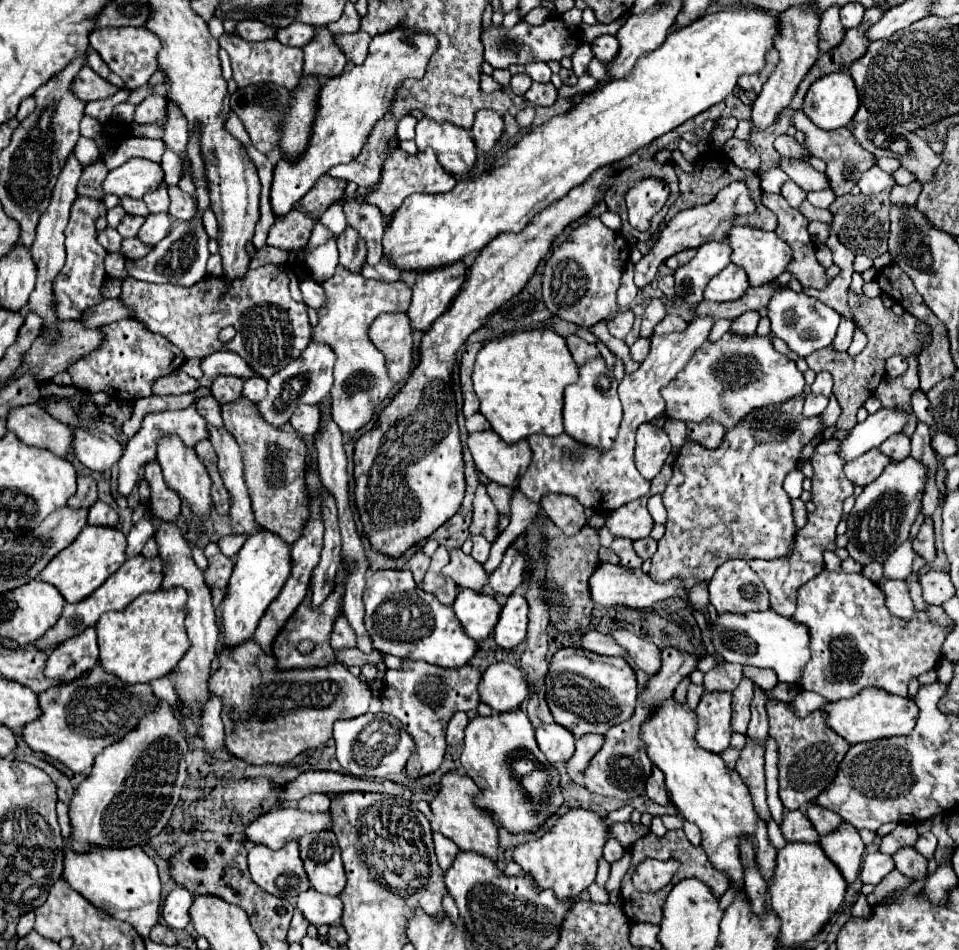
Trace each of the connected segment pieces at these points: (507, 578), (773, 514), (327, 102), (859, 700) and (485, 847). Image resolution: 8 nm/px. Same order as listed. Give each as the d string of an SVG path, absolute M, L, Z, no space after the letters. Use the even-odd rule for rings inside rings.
M508 546L508 550L504 552L502 564L488 578L492 590L496 594L500 594L500 596L510 596L516 588L522 586L522 582L524 582L524 568L526 568L524 556L516 548Z
M792 398L780 406L768 406L752 412L746 420L726 432L722 444L716 450L706 450L696 442L686 442L680 448L676 462L672 464L672 478L668 480L662 502L668 510L666 534L658 542L658 550L652 556L650 576L658 582L680 576L686 582L686 590L700 582L710 582L716 568L732 558L754 560L754 558L782 558L788 554L790 540L796 536L792 520L790 496L784 492L782 482L788 472L796 468L800 450L816 438L822 430L820 416L802 416L804 398Z
M404 24L378 34L370 42L370 52L360 66L352 66L340 76L326 80L320 90L320 110L316 114L316 124L312 130L310 144L298 162L280 160L274 170L274 182L270 192L270 202L276 216L286 214L314 184L320 176L324 176L332 166L352 162L364 142L372 126L384 118L390 108L390 100L396 96L398 82L410 76L424 76L426 66L434 50L438 48L438 40L428 32L412 32ZM404 38L410 38L414 46L408 46Z
M870 688L854 696L852 700L840 700L840 702L828 702L822 704L820 710L826 714L826 724L838 736L848 740L848 744L858 742L870 742L878 738L890 738L890 736L906 736L912 732L918 716L918 708L912 702L912 698L892 696L888 692L882 692L878 688Z
M450 770L442 776L442 782L438 786L436 796L430 802L432 808L432 820L430 826L436 832L442 832L446 838L454 840L454 844L460 850L472 850L482 856L488 856L496 860L498 854L498 824L488 816L488 812L476 808L474 796L478 794L478 786L472 782L470 776L460 774L458 770Z

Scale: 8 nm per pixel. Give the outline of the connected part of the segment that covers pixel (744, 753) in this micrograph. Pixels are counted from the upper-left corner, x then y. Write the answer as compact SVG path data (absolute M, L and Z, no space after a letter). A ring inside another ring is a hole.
M748 740L740 750L740 758L736 760L734 770L746 782L750 796L754 800L754 808L762 820L770 818L770 810L766 804L766 786L764 786L764 746Z

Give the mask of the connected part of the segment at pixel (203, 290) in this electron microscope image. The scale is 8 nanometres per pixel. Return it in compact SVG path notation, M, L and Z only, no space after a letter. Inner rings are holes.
M260 266L248 270L246 278L234 280L230 286L224 278L204 278L192 288L172 284L150 284L126 278L120 300L130 310L130 316L140 320L150 332L168 338L186 358L206 358L218 350L232 350L240 354L256 376L272 376L296 360L312 340L312 326L308 322L306 306L292 300L288 290L288 276L276 266ZM226 326L236 328L232 342L222 344L218 332Z

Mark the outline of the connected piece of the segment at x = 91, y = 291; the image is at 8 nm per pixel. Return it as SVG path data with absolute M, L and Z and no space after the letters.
M78 196L76 202L72 204L70 222L66 226L66 264L56 276L56 280L52 282L58 320L78 320L88 308L102 302L100 288L102 282L106 280L104 258L108 252L96 242L96 226L94 226L98 216L102 214L106 214L102 202Z

